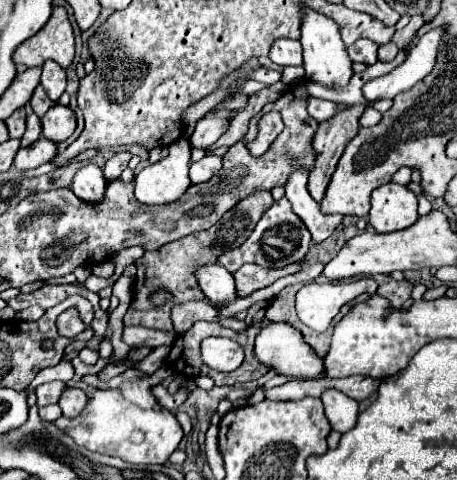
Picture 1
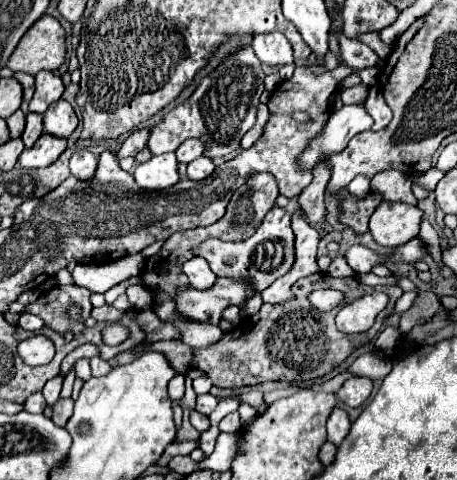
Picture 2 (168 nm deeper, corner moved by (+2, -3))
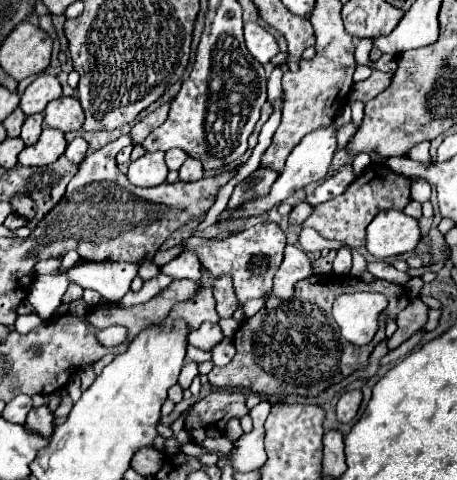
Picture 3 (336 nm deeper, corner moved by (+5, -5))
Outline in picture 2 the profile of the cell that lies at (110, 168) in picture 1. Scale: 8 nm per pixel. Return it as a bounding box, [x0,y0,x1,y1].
[117,128,149,158]

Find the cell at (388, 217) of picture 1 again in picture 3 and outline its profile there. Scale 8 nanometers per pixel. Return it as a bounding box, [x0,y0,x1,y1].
[366,210,420,258]

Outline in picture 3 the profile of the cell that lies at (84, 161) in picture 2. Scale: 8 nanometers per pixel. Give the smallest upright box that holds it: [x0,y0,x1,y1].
[64,138,88,164]

